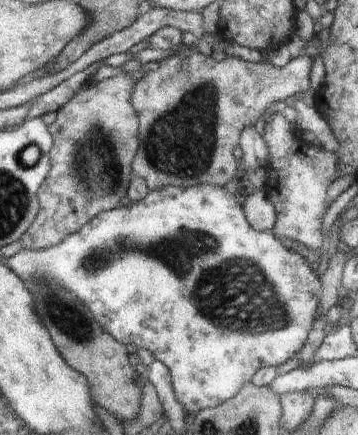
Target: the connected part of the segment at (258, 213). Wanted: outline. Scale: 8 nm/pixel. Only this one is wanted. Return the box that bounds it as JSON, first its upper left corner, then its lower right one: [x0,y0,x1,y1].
[241,189,276,231]

